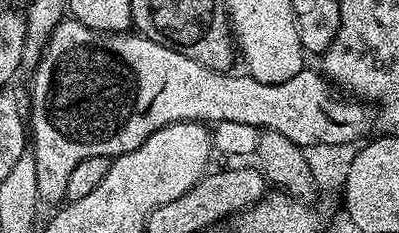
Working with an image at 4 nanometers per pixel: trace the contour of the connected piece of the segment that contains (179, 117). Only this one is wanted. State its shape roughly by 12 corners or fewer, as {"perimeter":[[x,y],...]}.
{"perimeter":[[63,18],[32,69],[39,197],[165,124],[354,144],[321,71],[260,82]]}

